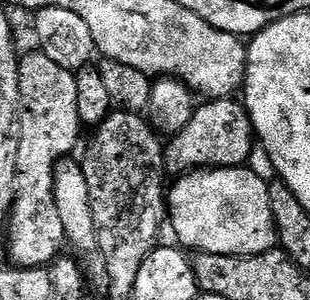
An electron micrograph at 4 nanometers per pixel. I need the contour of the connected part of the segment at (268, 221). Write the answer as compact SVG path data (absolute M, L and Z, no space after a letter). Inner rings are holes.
M249 167L196 169L175 181L168 189L168 225L174 228L179 246L212 255L247 257L267 253L278 245L268 199L270 186Z

